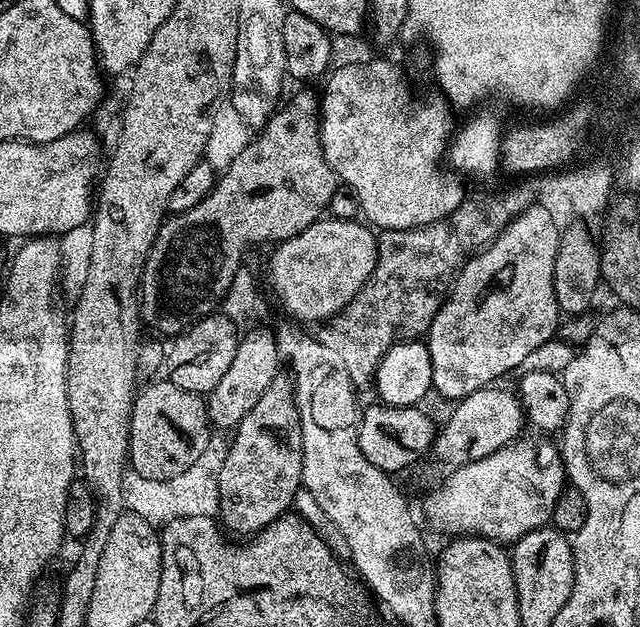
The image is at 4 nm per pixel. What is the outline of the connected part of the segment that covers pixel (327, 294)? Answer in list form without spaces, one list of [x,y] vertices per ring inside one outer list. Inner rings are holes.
[[[318,219],[303,231],[299,231],[299,235],[280,242],[276,249],[277,253],[269,257],[269,285],[277,292],[278,303],[297,323],[306,323],[305,321],[324,323],[342,309],[346,309],[367,283],[377,262],[377,239],[374,230],[357,219],[352,221]]]

